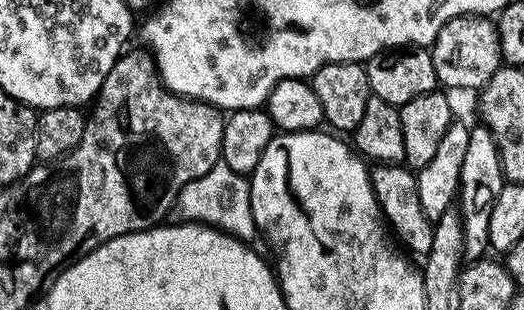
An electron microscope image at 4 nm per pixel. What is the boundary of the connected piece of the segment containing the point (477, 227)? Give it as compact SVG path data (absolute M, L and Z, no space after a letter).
M481 125L471 126L464 166L460 169L456 200L458 212L462 215L462 232L464 233L462 254L467 260L477 261L491 250L488 221L492 217L492 205L496 205L496 197L500 197L500 189L503 185L500 153L496 149L496 141L492 137L492 133Z

